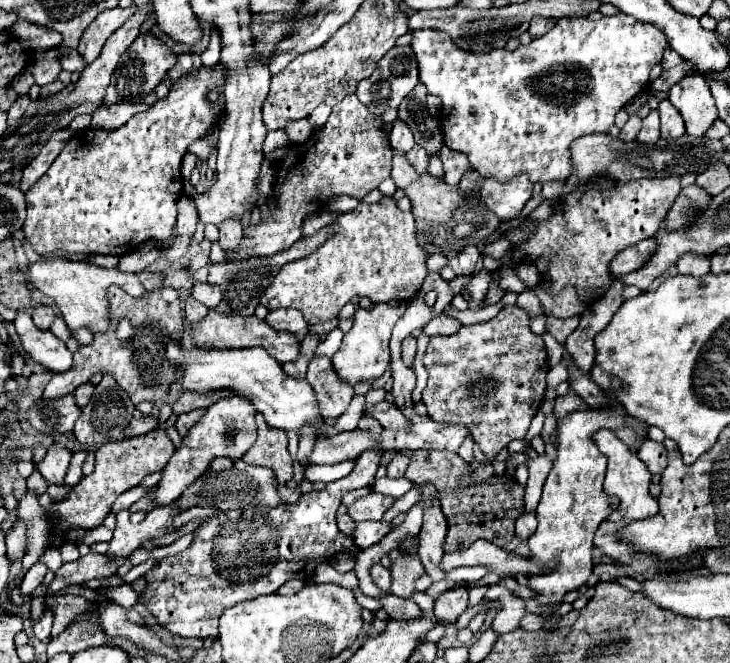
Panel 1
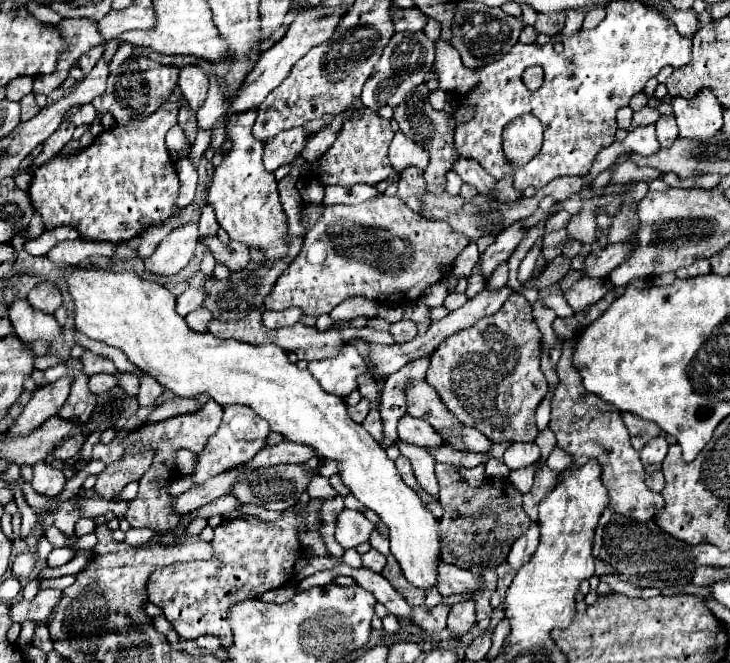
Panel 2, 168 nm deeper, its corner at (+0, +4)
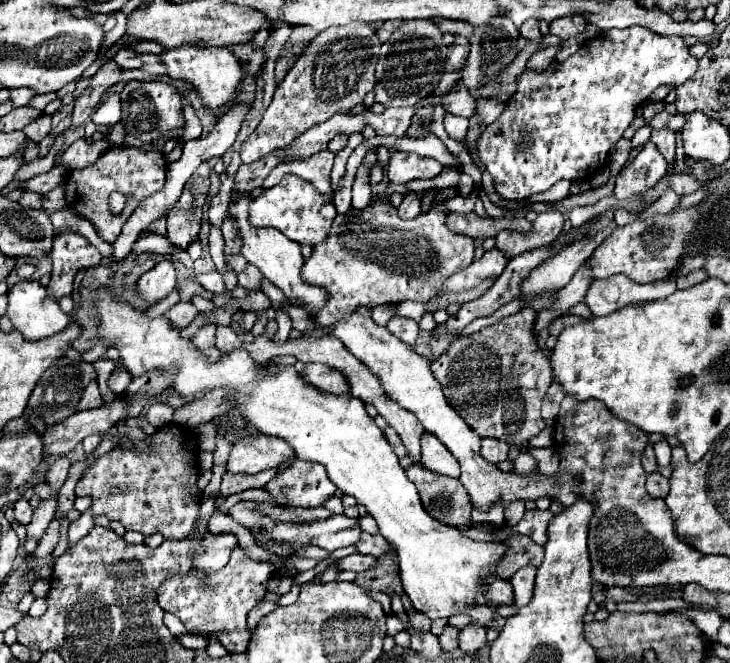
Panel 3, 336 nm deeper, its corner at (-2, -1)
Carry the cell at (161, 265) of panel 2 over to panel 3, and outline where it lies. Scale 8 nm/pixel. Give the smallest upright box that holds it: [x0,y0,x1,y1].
[136,258,176,306]

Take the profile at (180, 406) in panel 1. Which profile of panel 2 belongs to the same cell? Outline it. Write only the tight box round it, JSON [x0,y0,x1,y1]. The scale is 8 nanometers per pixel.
[148,397,208,423]

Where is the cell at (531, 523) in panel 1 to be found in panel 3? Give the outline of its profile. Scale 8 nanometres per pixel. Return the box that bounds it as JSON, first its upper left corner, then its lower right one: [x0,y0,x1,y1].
[510,566,536,606]

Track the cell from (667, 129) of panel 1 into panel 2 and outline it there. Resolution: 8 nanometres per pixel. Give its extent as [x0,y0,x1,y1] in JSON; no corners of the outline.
[656,115,678,147]

